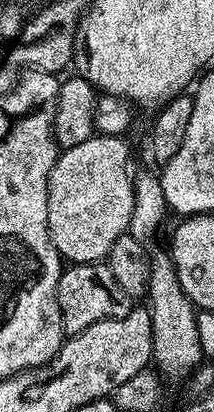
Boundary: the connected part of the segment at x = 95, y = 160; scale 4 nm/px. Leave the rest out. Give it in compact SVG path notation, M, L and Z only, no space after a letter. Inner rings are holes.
M94 136L83 140L83 144L75 144L58 153L57 162L49 177L47 220L51 240L66 263L101 262L108 255L111 244L115 244L115 240L119 240L119 236L129 229L129 221L135 208L135 192L134 175L129 174L129 146L125 141L121 136Z

